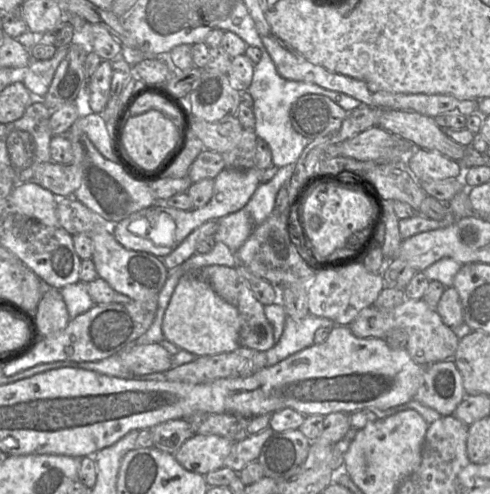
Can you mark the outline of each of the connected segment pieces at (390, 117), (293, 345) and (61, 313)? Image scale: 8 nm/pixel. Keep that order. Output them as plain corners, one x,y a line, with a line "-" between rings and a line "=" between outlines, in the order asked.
383,110
378,126
410,141
417,148
437,151
455,161
460,161
466,146
450,139
434,118
414,111
=
311,314
299,320
286,316
280,340
266,351
267,366
273,366
287,357
314,345
314,334
320,327
333,328
336,324
327,318
=
45,288
34,313
41,340
45,336
63,330
70,321
68,310
60,291
52,288

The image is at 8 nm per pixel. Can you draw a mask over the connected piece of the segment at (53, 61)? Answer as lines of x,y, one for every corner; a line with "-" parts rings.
59,47
52,58
41,61
32,60
28,67
19,74
24,86
36,100
43,102
55,71
66,54
67,47

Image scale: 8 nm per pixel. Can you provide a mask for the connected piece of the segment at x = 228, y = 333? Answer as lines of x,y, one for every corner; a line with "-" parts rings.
187,273
178,281
162,322
166,340
199,356
218,355
236,350
239,345
240,316
238,310
223,300
210,284
197,273

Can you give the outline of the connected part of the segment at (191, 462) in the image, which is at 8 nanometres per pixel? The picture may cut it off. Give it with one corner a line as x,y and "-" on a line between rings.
195,434
184,442
174,457
184,469
205,476
224,467
234,443
217,435

